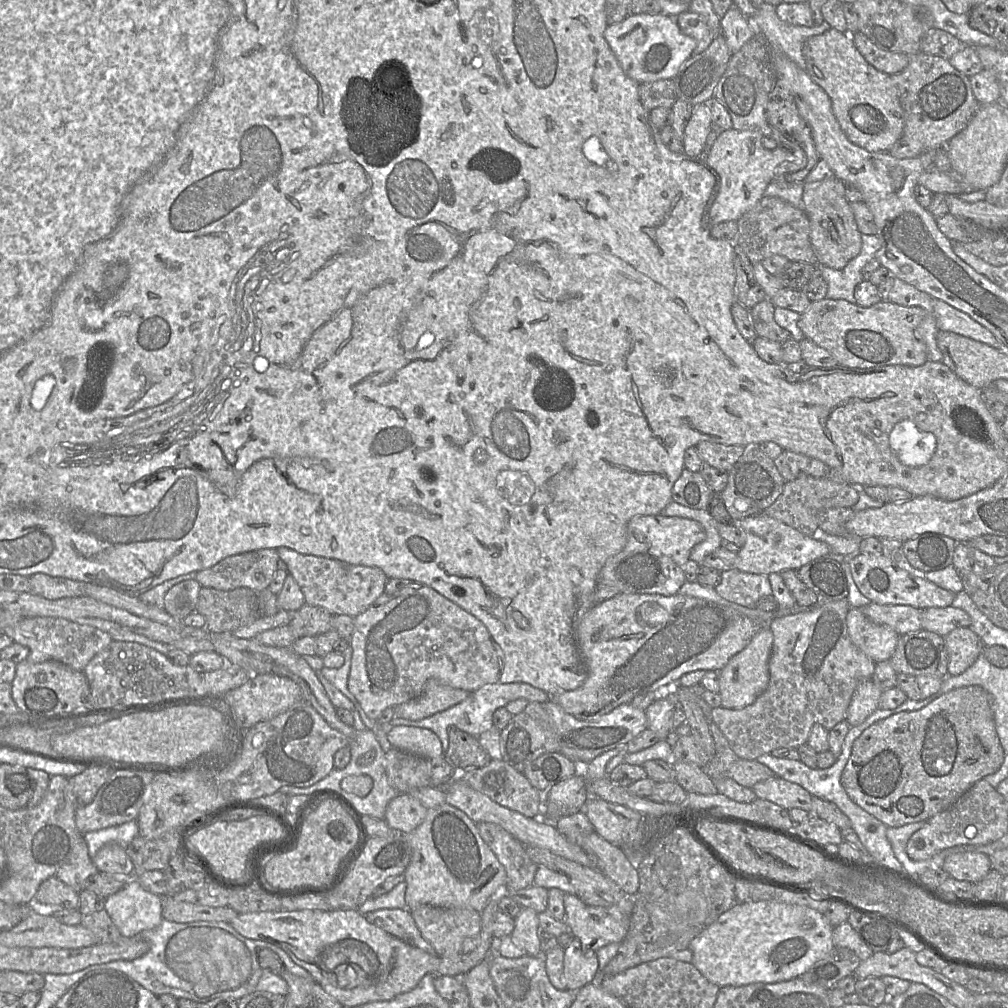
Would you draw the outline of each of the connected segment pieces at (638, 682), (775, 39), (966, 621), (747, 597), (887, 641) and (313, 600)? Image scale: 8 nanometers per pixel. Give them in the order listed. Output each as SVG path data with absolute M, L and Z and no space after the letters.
M619 593L593 605L578 625L577 641L587 670L584 683L574 690L551 695L550 699L577 719L594 721L619 705L630 703L637 695L658 691L659 698L667 697L669 688L677 684L680 677L688 672L719 672L766 626L730 606L679 593L672 596Z
M765 2L753 16L747 18L754 35L764 35L771 47L779 47L790 60L804 70L806 63L802 54L803 43L809 37L822 34L831 28L826 21L813 27L789 24L778 17L775 6Z
M949 607L927 608L921 611L923 630L945 637L952 630L971 625L970 616L962 609Z
M734 567L721 572L721 582L714 589L725 600L747 608L755 608L761 597L772 595L767 575L742 572Z
M851 608L846 617L852 643L874 663L889 660L900 635L885 625L873 623L860 608Z
M285 546L278 547L277 551L279 558L287 564L288 573L300 586L306 604L323 607L333 615L346 614L356 617L385 592L389 578L379 567L351 565L337 559L302 554Z

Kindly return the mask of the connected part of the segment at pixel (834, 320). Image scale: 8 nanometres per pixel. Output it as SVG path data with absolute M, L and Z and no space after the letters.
M824 298L811 302L801 314L798 326L805 338L826 349L842 367L920 366L928 361L927 349L917 338L916 330L925 316L926 311L921 307L906 307L889 301L882 300L865 308L843 299Z

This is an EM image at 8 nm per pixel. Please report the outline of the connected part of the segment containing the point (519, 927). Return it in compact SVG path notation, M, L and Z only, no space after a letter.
M521 908L515 917L514 929L510 935L512 941L525 950L526 955L542 955L539 940L538 913L532 908Z

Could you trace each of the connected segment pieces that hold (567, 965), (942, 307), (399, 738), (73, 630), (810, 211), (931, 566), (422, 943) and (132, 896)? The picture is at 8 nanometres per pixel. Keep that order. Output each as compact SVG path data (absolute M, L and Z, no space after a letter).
M576 937L564 950L563 976L566 990L572 992L598 981L598 957L595 952L584 949Z
M934 299L933 310L939 331L953 332L1003 350L1002 343L993 333L968 314L938 299Z
M398 725L388 732L387 738L392 747L429 760L444 754L440 738L427 728Z
M57 617L23 618L14 626L6 628L4 633L14 642L29 648L29 655L25 661L29 663L59 661L81 672L96 654L112 642L108 632Z
M838 178L803 183L804 212L810 222L810 242L817 265L836 270L844 268L861 251L861 232L858 230L851 203L845 197L845 183Z
M925 533L903 542L903 552L912 567L927 573L951 565L956 544L942 534Z
M408 908L379 909L365 914L365 918L403 942L436 955L434 948L421 935Z
M135 877L126 878L124 887L106 898L104 909L123 937L138 936L163 920L162 897L145 890Z

